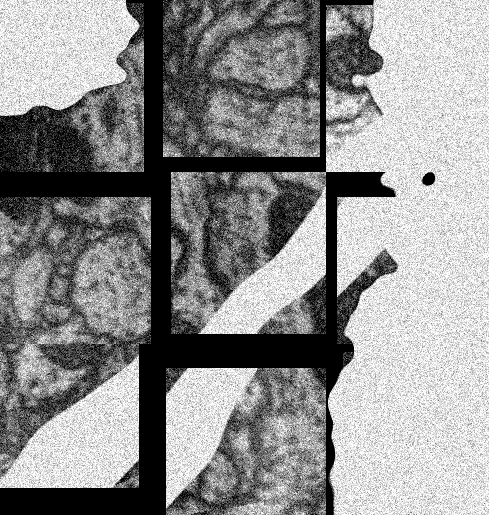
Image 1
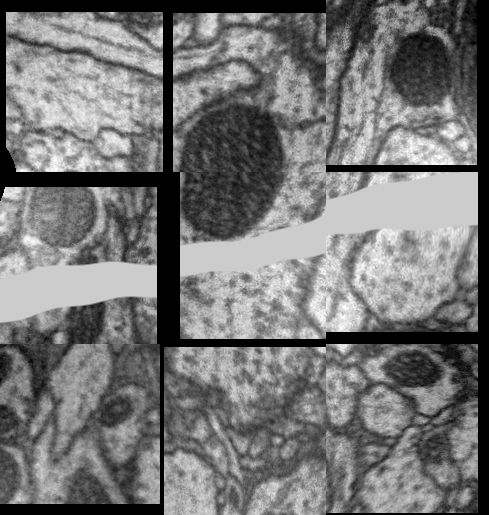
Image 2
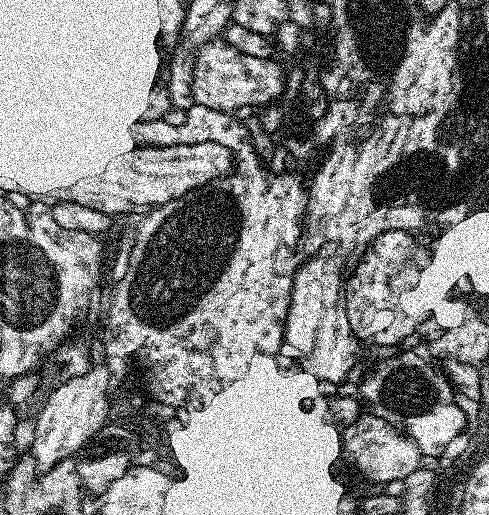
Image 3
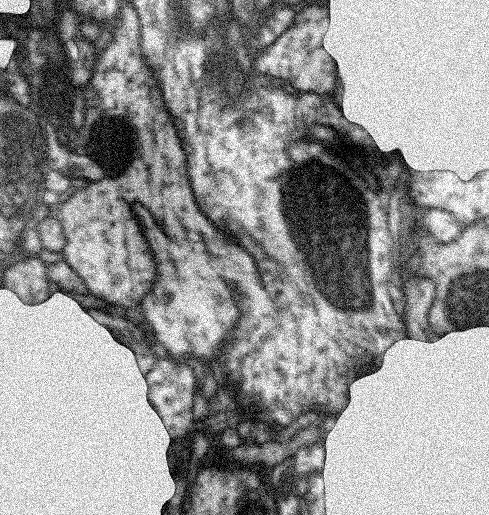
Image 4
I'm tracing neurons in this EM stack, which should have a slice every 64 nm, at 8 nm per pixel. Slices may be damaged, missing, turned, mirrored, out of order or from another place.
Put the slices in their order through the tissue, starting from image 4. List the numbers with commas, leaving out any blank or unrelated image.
4, 2, 3, 1

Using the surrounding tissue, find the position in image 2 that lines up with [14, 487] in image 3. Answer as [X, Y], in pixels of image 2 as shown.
[40, 443]

